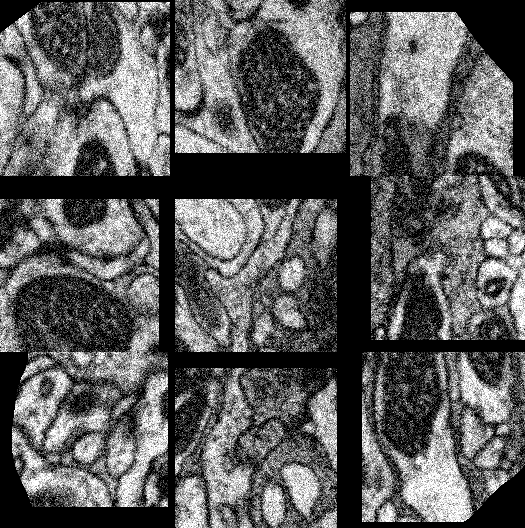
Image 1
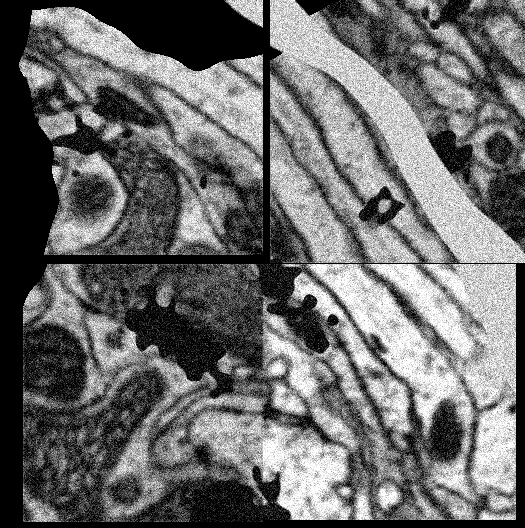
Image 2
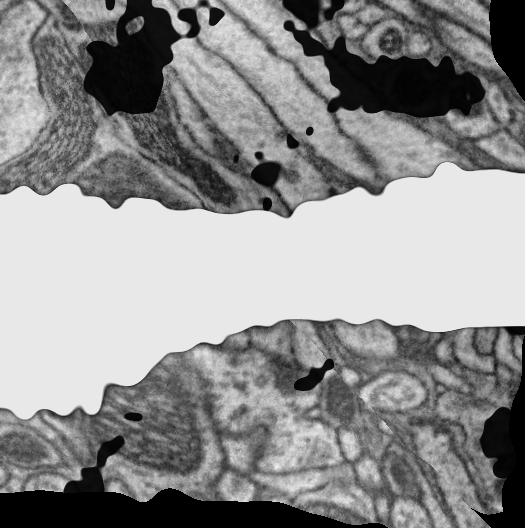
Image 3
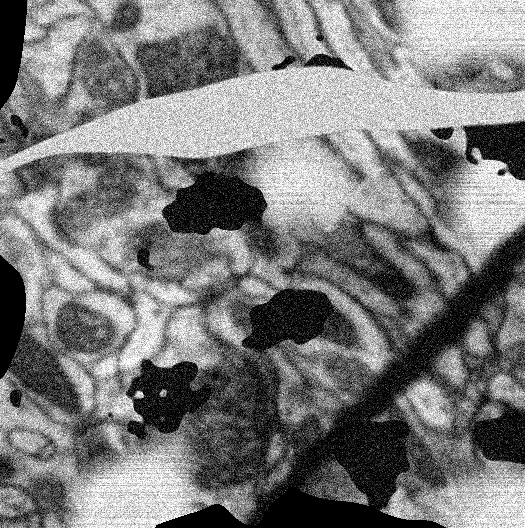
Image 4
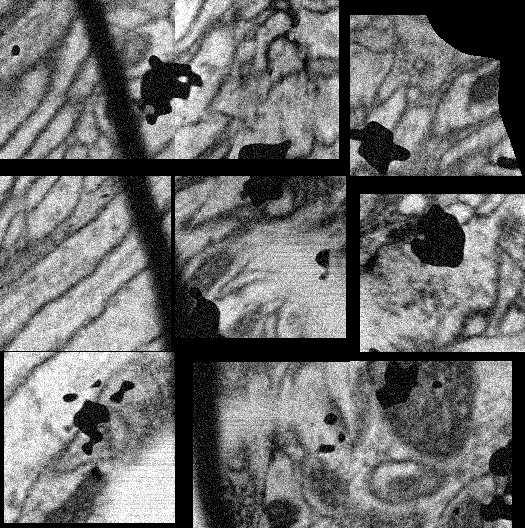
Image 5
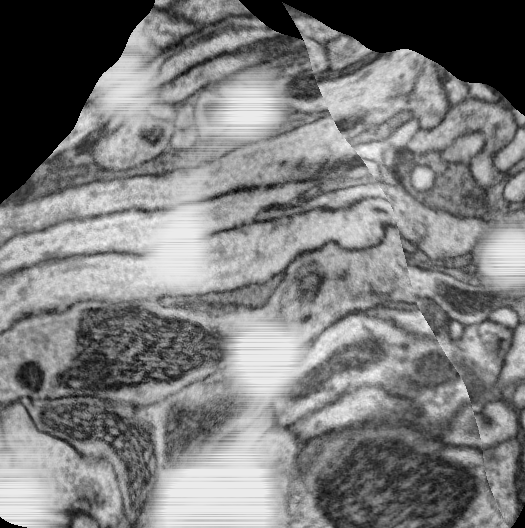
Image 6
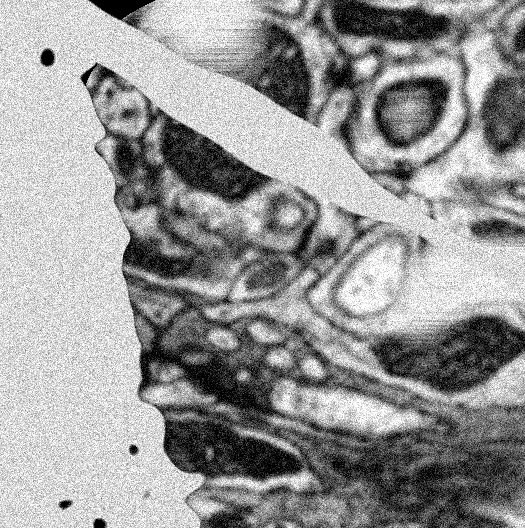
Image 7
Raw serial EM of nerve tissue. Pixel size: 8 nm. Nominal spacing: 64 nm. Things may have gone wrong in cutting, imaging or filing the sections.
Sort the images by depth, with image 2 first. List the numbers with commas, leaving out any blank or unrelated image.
2, 5, 3, 6, 4, 7, 1

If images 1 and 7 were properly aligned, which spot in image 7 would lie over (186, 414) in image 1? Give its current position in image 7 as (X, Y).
(148, 255)

